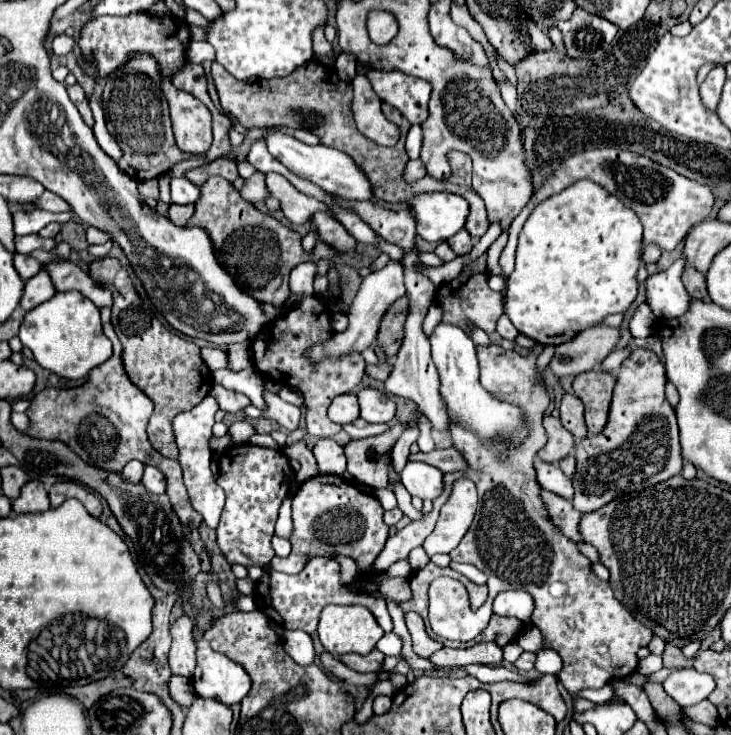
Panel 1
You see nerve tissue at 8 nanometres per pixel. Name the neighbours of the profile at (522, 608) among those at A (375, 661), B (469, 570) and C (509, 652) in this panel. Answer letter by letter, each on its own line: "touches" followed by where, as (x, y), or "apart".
A: apart
B: apart
C: apart

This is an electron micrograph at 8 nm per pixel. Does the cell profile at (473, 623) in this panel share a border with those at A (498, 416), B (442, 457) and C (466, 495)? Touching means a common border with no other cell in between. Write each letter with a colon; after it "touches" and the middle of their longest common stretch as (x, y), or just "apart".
A: touches (498, 400)
B: touches (464, 458)
C: touches (475, 511)

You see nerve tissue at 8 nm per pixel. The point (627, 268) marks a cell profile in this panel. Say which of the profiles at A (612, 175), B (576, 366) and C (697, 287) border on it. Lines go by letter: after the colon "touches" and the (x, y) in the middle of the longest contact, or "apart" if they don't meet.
A: touches (565, 188)
B: touches (576, 334)
C: apart

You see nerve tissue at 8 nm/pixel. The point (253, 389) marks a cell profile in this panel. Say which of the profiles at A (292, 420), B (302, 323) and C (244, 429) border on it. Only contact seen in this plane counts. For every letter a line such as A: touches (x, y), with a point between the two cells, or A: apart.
A: touches (264, 402)
B: touches (257, 370)
C: apart

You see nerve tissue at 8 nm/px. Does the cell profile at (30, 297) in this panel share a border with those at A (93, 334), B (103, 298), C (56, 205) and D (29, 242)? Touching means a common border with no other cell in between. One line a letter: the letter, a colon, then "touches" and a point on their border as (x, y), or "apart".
A: touches (42, 302)
B: touches (50, 279)
C: apart
D: apart

